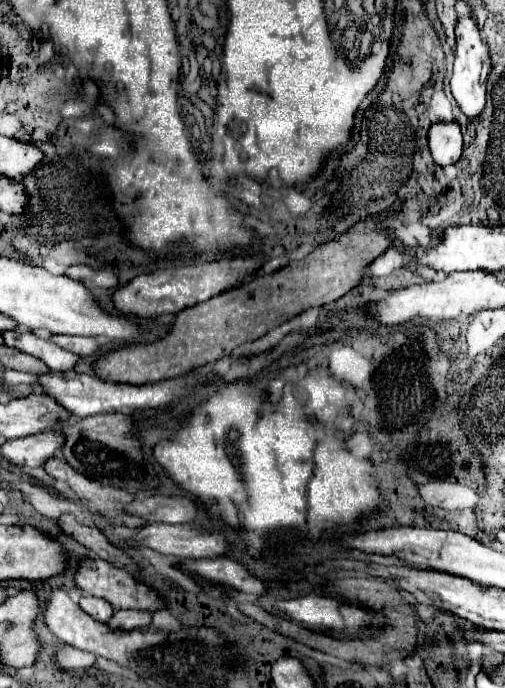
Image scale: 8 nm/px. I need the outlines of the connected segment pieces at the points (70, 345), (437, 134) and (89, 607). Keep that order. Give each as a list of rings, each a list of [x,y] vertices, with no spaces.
[[[52,334],[52,336],[48,336],[48,340],[54,342],[54,344],[58,344],[58,346],[62,346],[64,350],[70,350],[70,352],[78,354],[78,356],[88,356],[88,354],[92,354],[98,348],[96,340],[94,338],[86,338],[86,336]]]
[[[438,122],[430,126],[428,142],[432,158],[440,166],[454,164],[462,154],[462,132],[458,122]]]
[[[84,596],[84,598],[80,598],[78,604],[82,606],[82,610],[84,610],[86,614],[90,614],[92,618],[96,618],[96,620],[100,620],[100,622],[106,622],[106,620],[112,616],[112,612],[114,612],[114,608],[112,608],[106,600],[100,600],[100,598]]]

